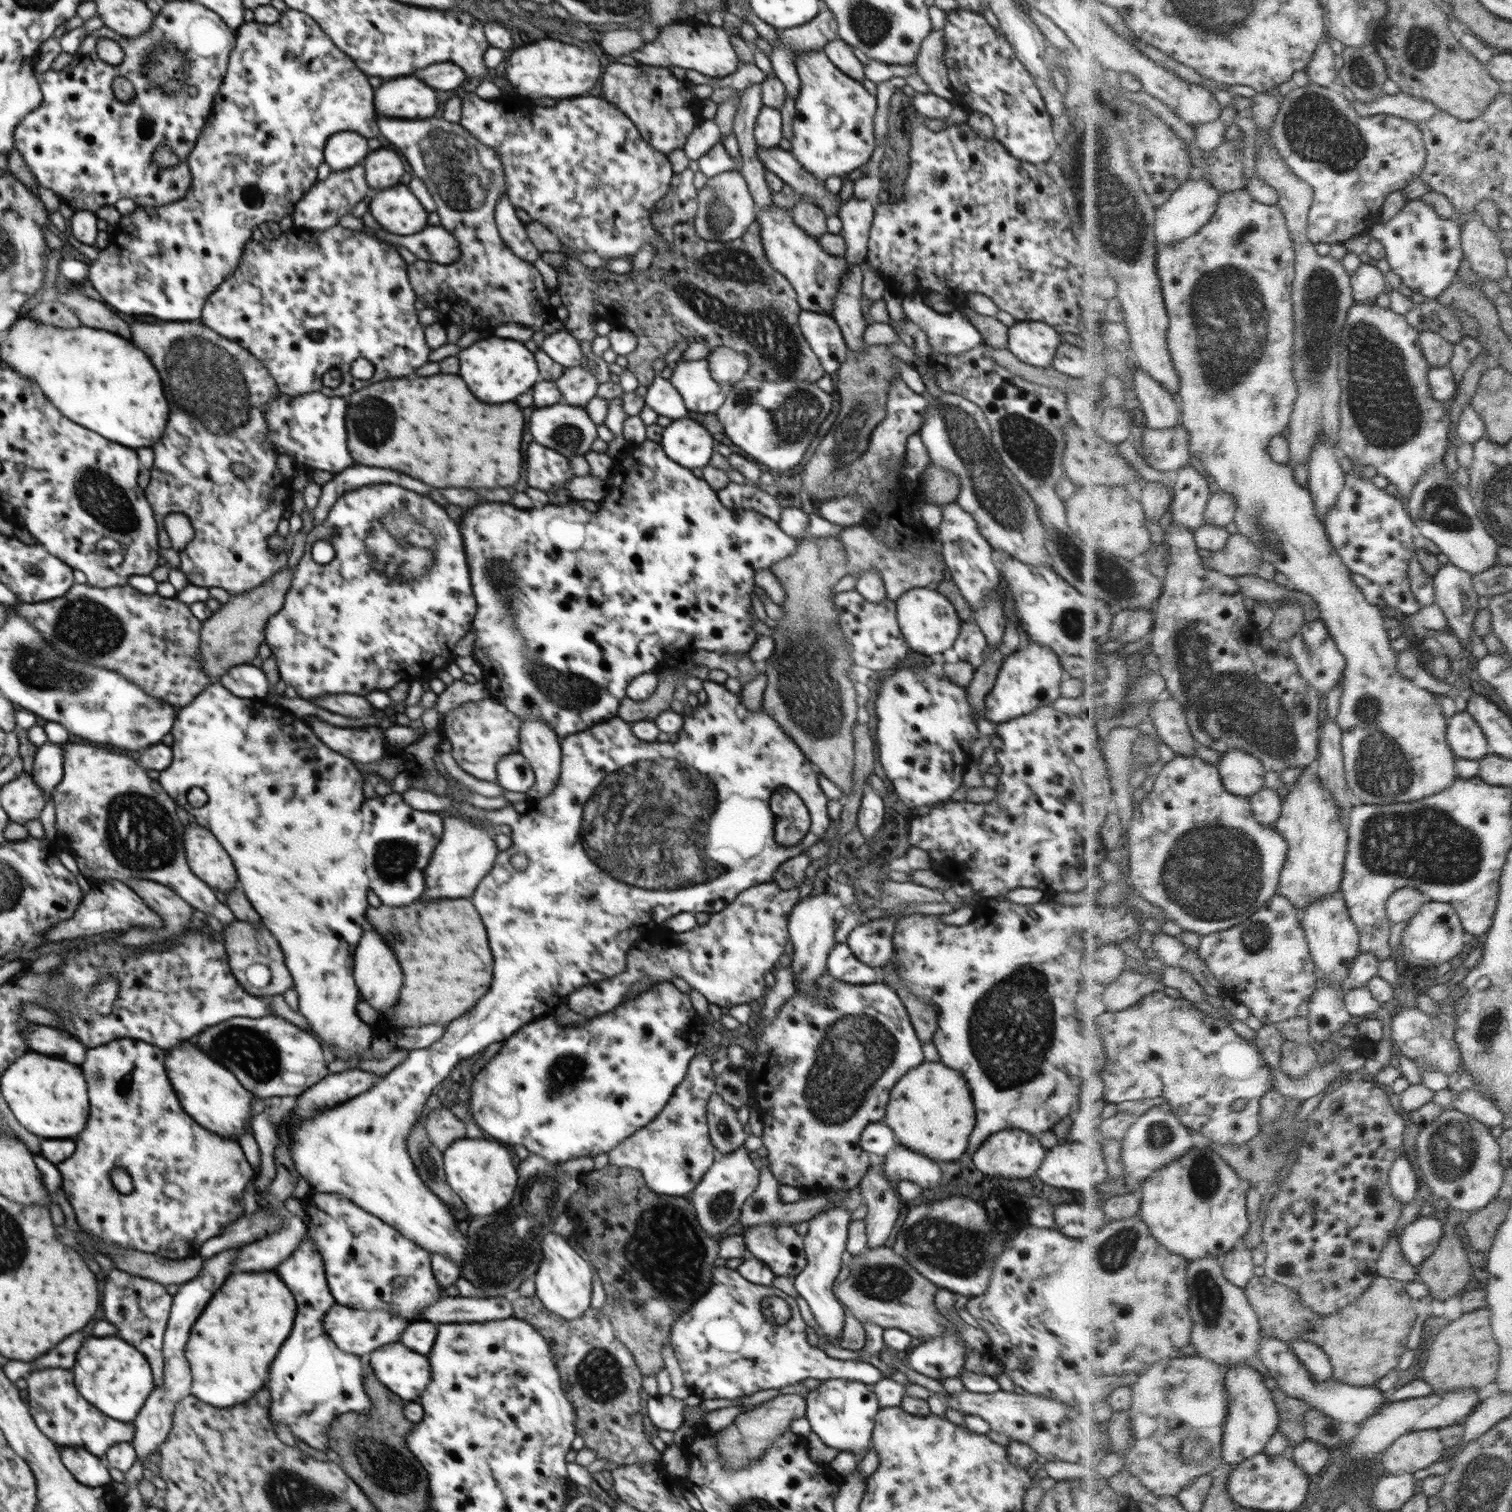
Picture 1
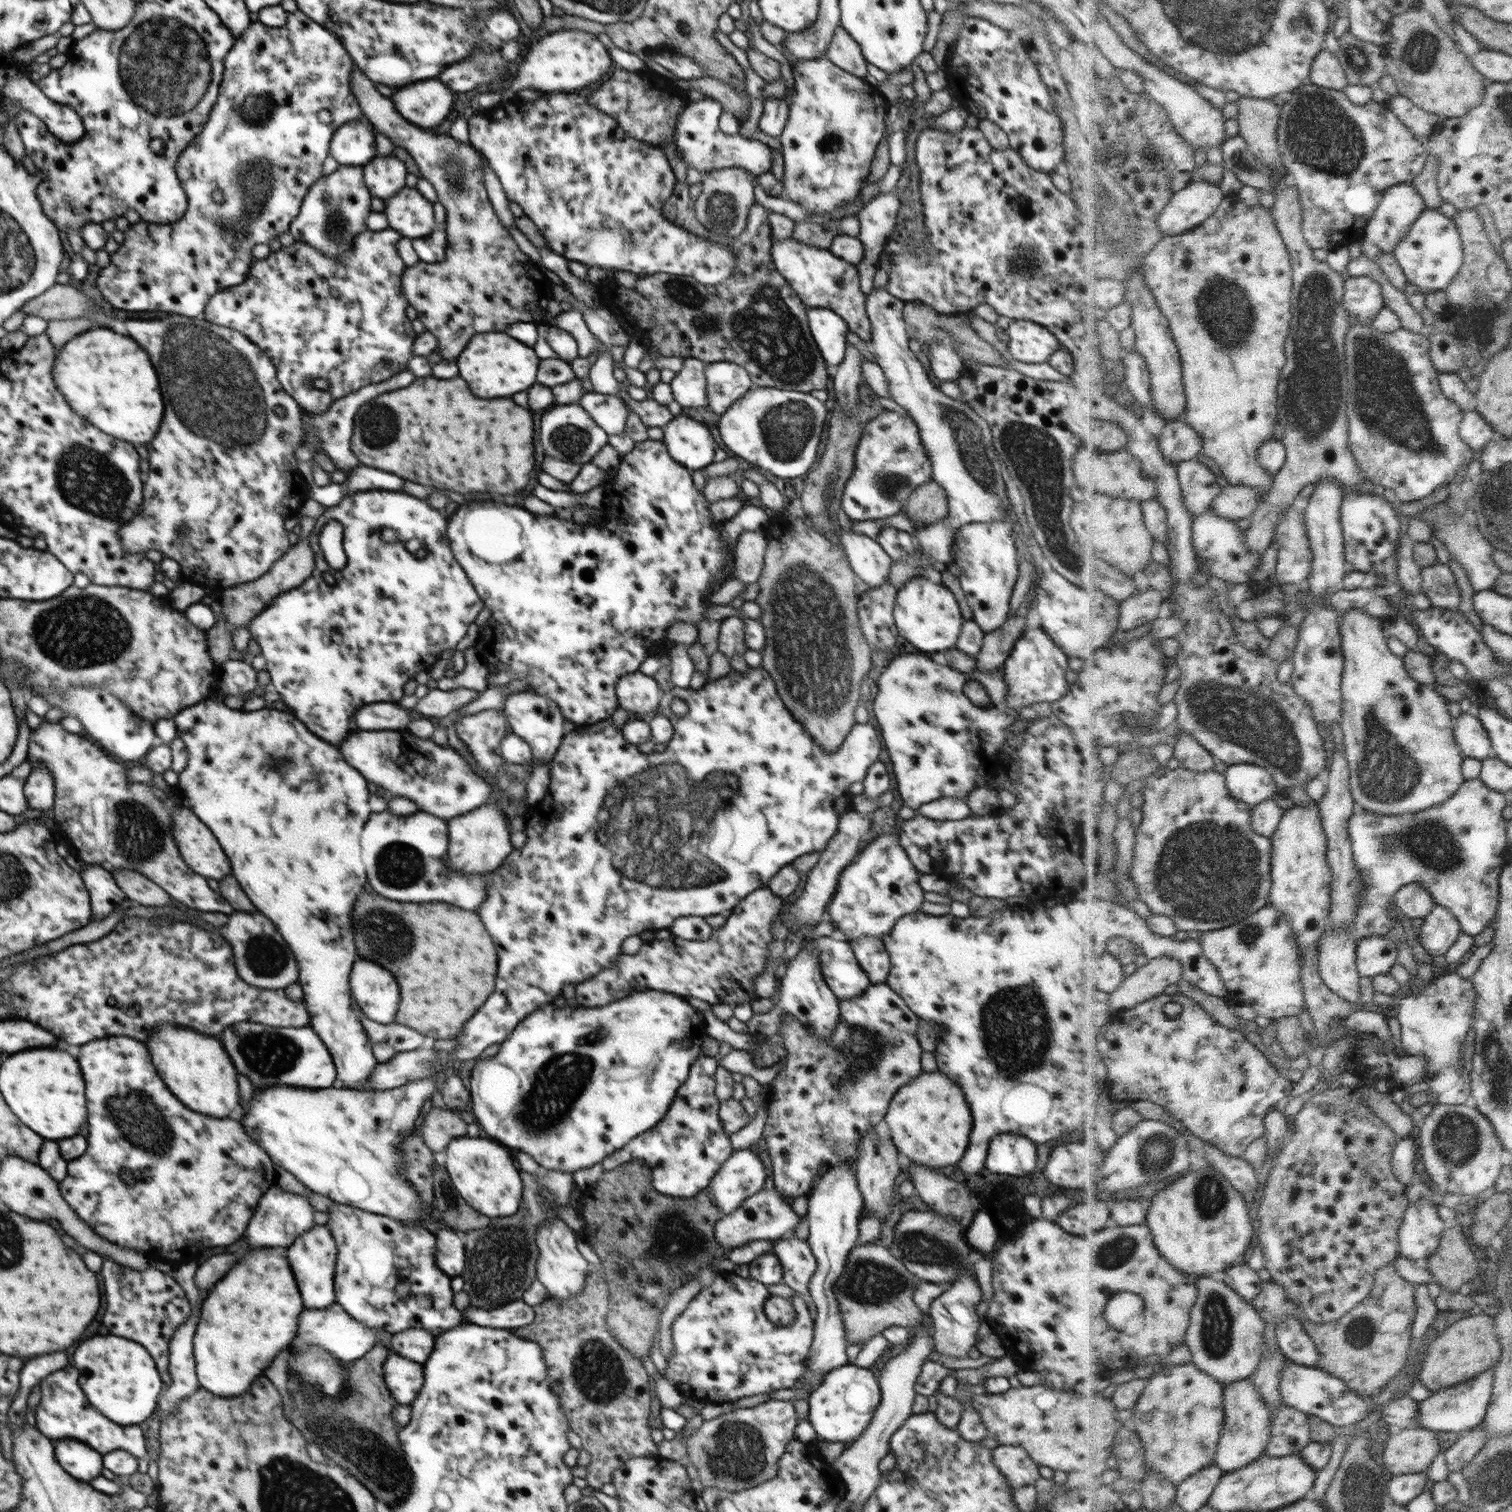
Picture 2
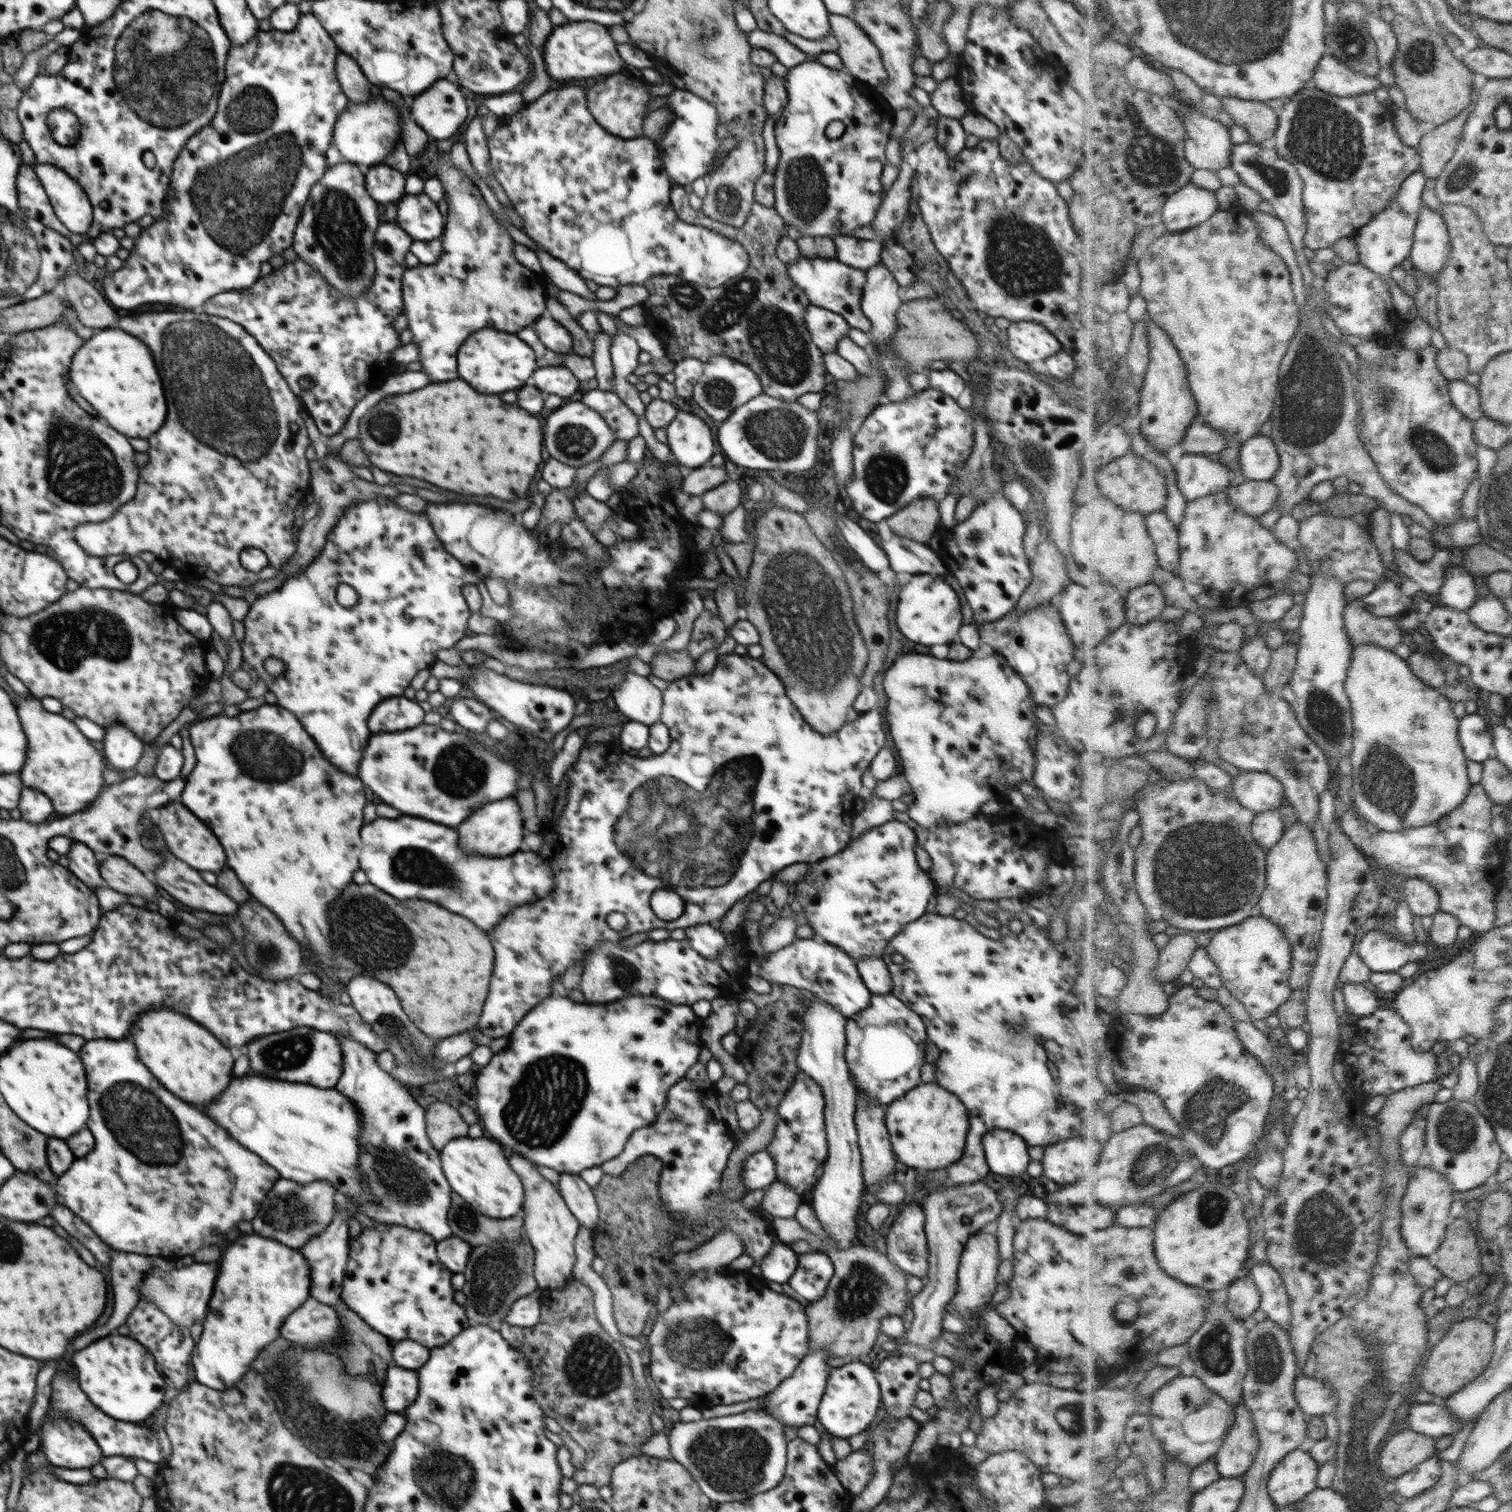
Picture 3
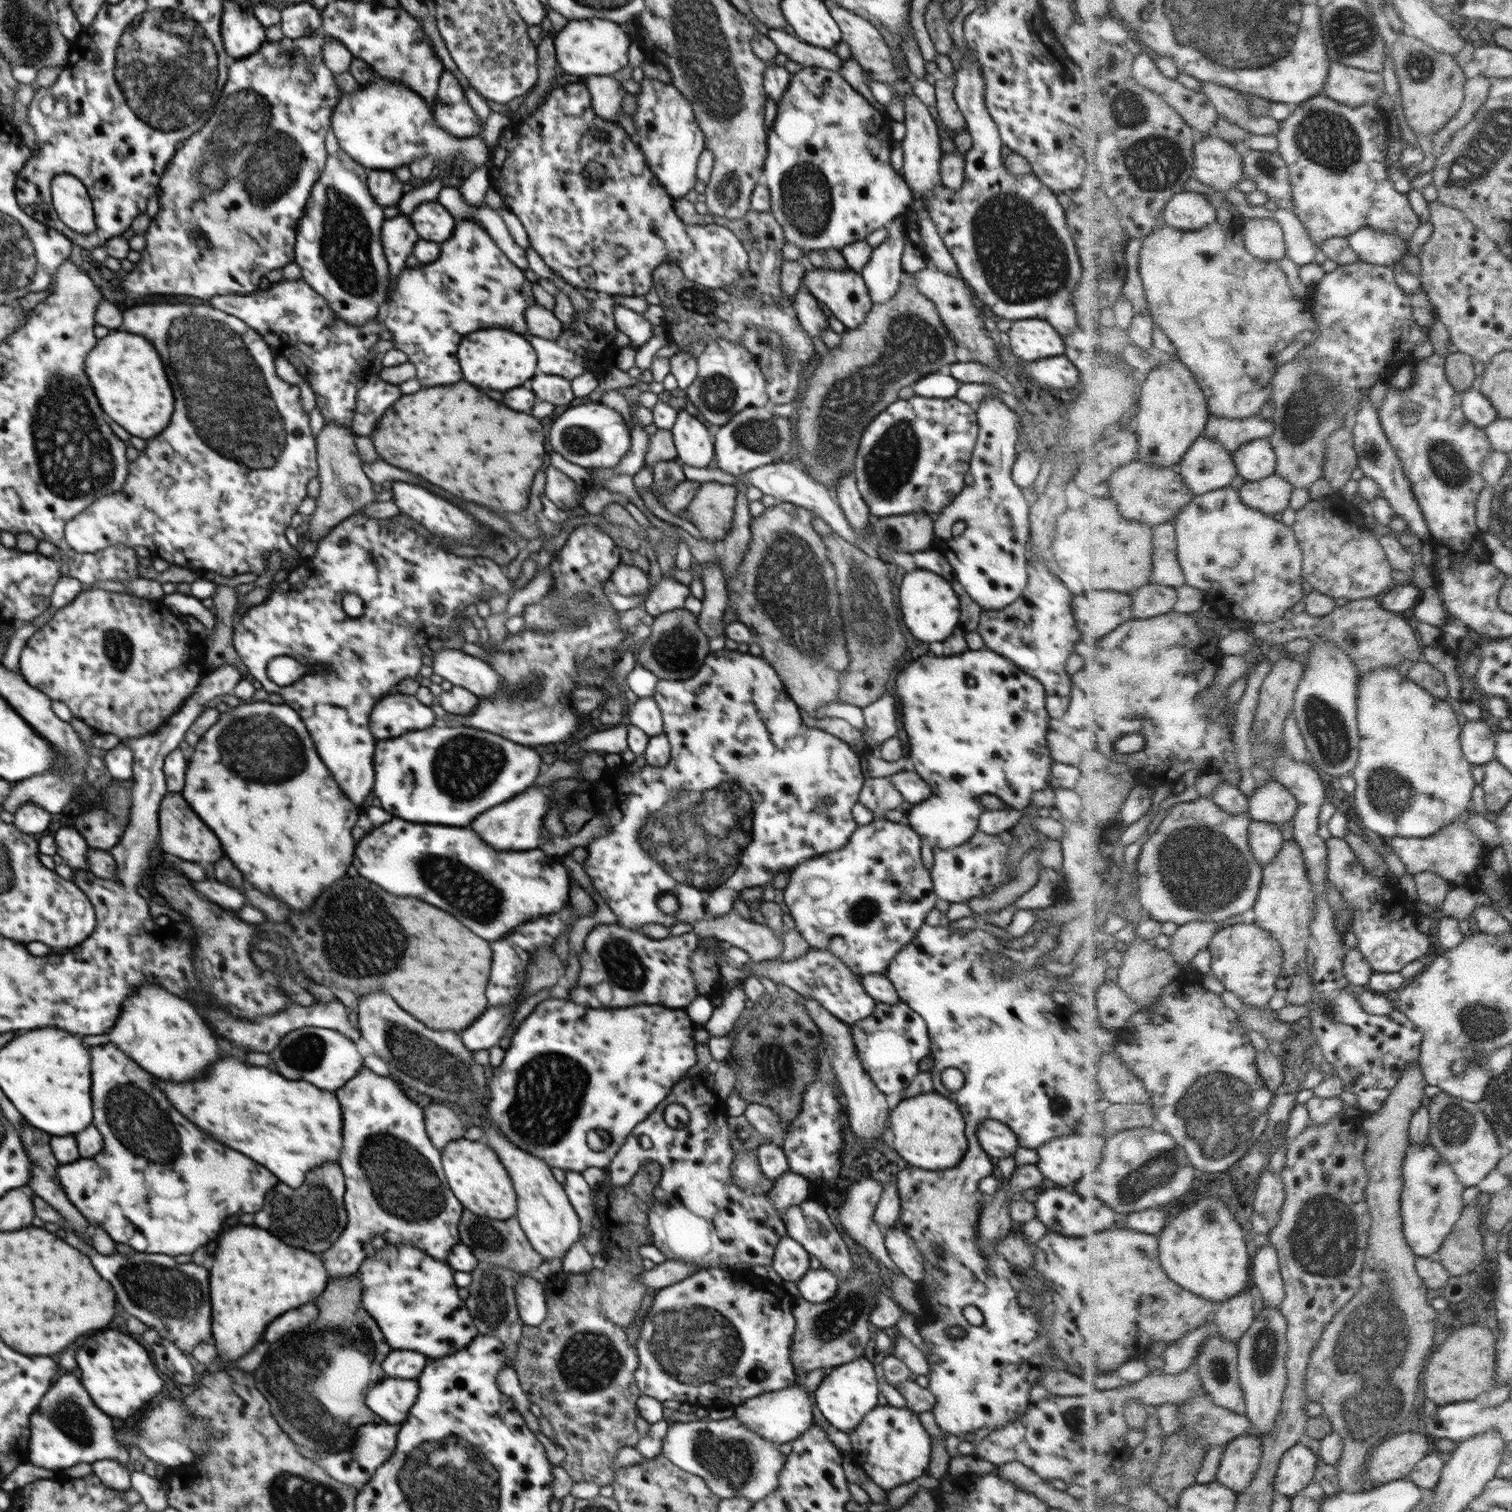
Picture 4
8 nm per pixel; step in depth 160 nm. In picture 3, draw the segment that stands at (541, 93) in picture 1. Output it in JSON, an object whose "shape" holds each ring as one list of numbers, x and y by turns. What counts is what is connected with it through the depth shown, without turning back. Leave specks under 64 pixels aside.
{"shape":[[574,22,553,28,544,43,542,56,552,80,562,83,572,79,605,77,625,70,624,61,616,50,617,43,612,40,608,28,594,22]]}

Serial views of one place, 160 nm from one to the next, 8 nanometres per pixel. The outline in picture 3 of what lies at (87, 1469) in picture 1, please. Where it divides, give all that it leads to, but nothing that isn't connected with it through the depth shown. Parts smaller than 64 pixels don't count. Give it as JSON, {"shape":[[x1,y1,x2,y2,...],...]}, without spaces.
{"shape":[[48,1407,42,1426,38,1430,41,1435,40,1447,44,1451,48,1463,60,1468,70,1468,70,1470,91,1469,101,1463,102,1449,94,1437,82,1425,76,1424,72,1417,59,1417,54,1414,57,1414,57,1410]]}

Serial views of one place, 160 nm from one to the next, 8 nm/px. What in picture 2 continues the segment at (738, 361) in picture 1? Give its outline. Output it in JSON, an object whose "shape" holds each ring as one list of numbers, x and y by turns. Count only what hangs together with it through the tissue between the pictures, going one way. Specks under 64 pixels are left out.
{"shape":[[735,362,707,363,705,379,707,407,718,415,754,386,746,368]]}

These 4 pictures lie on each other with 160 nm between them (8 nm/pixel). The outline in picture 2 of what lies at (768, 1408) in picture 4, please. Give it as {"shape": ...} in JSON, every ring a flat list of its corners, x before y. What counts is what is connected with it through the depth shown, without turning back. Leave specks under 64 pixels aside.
{"shape":[[848,1165,826,1168,820,1178,813,1182,807,1199,804,1220,809,1224,810,1236,806,1242,816,1258,817,1267,810,1279,809,1291,816,1304,818,1318,814,1323,813,1341,805,1364,807,1371,797,1380,797,1386,807,1388,812,1393,823,1383,824,1377,831,1370,848,1364,849,1346,833,1286,846,1268,850,1251,858,1245,859,1222,864,1202,855,1170]]}

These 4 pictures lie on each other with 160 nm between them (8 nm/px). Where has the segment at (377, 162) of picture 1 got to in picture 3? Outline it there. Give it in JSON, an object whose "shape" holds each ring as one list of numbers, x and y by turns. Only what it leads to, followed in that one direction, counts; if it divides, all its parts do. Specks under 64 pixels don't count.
{"shape":[[385,163,372,166,365,175,368,194,383,205,397,202,404,196,407,175]]}

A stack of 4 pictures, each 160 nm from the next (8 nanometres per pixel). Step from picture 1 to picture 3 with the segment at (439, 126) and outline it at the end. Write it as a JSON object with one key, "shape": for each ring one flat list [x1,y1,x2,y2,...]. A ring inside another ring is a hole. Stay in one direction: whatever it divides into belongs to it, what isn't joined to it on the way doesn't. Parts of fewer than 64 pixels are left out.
{"shape":[[340,53,335,61,335,73,340,87,350,102,368,102,372,98,370,82,366,79,358,63,350,56],[439,152,437,159,438,167,436,169,436,178,442,181,442,184,445,188,445,200,448,202,449,211,448,217,446,218,447,222,445,223,445,229,443,235,441,236,441,245,443,254,440,255,440,258,431,265,425,265,419,263,415,267,407,268,404,271,402,277,402,295,404,310,403,314,408,318,408,326,412,333,412,343,416,344,419,352,419,361,423,366,423,372,426,372,426,376,432,380,432,382,446,382,446,380,456,380,458,378,458,372,456,372,456,352,460,345,467,339,467,336,470,336,473,332,482,330,482,329,494,329,497,331,504,330,504,332,520,332,526,326,532,326,533,322,540,316,546,314,546,303,545,300,548,298,546,283,547,280,542,275,542,273,537,274,536,272,522,266,513,253,514,245,516,244,515,240,510,236,506,227,499,223,495,216,492,215,492,210,486,204,482,193,478,191,476,185,472,183,472,180,469,177,466,177,462,171,452,167,450,163,449,153]]}

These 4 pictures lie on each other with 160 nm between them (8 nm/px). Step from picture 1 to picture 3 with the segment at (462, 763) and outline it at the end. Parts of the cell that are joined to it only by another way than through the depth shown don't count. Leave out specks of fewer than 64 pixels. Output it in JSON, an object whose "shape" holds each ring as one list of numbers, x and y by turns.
{"shape":[[468,693,464,697,461,695,456,696,454,702,449,704,448,710,451,720,455,722,455,724,458,726,458,729,466,732,471,730,472,732,484,732,486,731,488,722,494,719,493,710,483,701,469,696]]}

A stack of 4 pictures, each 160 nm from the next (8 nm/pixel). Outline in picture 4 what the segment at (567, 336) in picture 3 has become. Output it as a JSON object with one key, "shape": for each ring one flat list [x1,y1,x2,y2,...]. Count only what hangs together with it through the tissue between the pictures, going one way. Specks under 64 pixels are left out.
{"shape":[[538,303,528,305,524,311,524,316,527,322,527,330,532,336,554,340,563,331,563,324,553,311]]}

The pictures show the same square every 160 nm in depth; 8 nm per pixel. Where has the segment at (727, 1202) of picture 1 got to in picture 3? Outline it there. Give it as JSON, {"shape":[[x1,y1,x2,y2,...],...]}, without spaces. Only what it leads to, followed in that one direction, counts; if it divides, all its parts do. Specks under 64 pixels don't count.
{"shape":[[766,1149,752,1153,745,1160,743,1181,747,1188,747,1194,758,1188,766,1188,776,1180,776,1163]]}

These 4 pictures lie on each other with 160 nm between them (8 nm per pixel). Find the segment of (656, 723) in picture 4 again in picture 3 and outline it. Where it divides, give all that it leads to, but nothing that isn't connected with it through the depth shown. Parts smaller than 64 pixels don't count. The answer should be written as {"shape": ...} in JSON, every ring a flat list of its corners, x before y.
{"shape":[[629,672,622,684,613,689,612,703,625,720,650,726,661,720,662,691,647,677]]}

